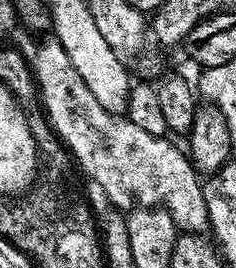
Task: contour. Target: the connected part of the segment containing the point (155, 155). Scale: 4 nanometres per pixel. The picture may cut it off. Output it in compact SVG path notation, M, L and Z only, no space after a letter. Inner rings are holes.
M49 39L38 50L32 53L34 79L38 82L40 104L46 110L46 117L51 127L58 132L58 138L66 146L71 158L90 176L93 184L104 187L111 206L122 211L130 211L138 207L161 207L170 213L179 230L187 233L202 233L207 228L206 197L202 193L203 182L194 168L191 159L182 153L166 137L148 135L148 131L136 127L125 115L107 113L100 103L96 103L96 95L88 89L88 83L80 79L80 71L68 59L68 51L57 39Z

